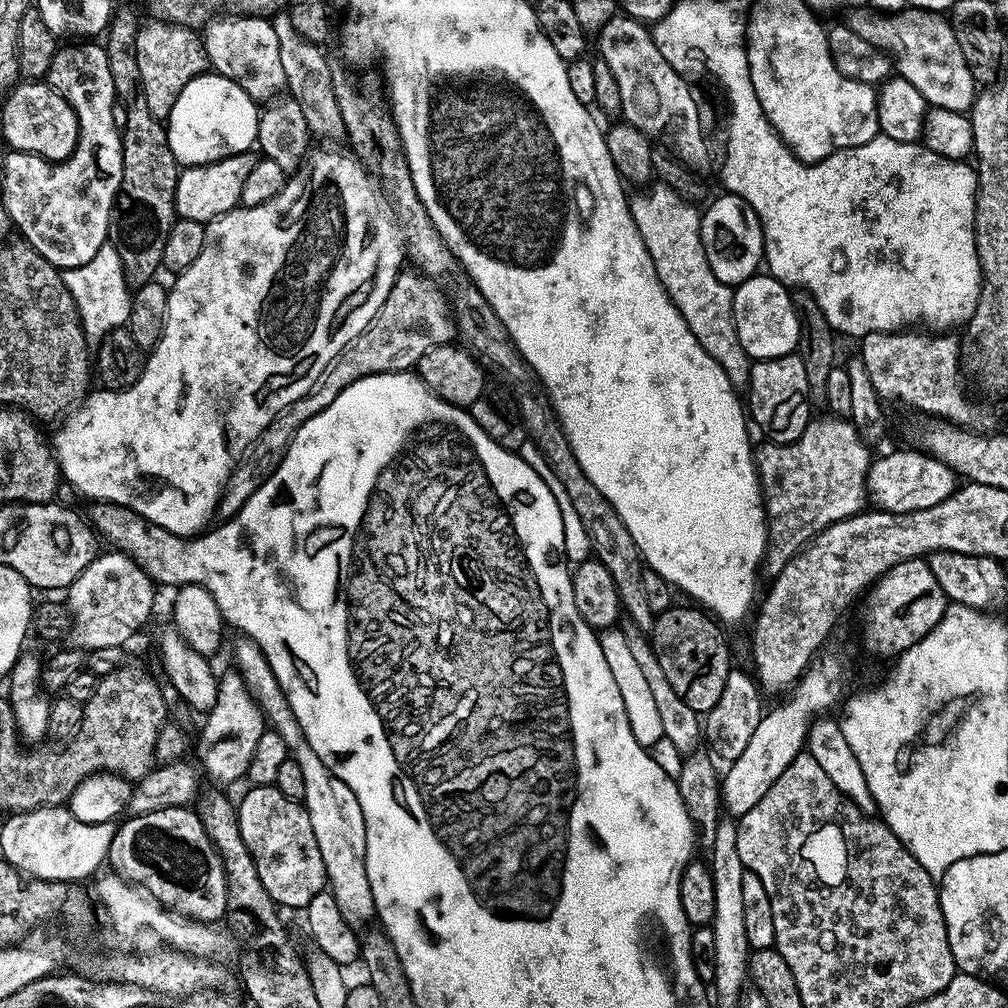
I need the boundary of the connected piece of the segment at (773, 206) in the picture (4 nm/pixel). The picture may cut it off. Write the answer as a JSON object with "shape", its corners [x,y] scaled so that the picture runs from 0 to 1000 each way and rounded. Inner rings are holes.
{"shape":[[[871,133],[863,141],[852,143],[846,147],[834,147],[820,155],[818,159],[813,159],[811,163],[799,163],[787,155],[786,150],[780,146],[777,139],[772,140],[774,149],[768,151],[768,159],[762,159],[762,151],[754,151],[754,159],[746,159],[746,183],[738,183],[738,190],[746,190],[746,207],[748,212],[754,218],[754,227],[758,230],[758,258],[760,259],[761,269],[769,278],[773,278],[775,282],[786,288],[800,288],[812,300],[812,304],[815,308],[815,312],[819,312],[819,319],[830,330],[839,329],[848,335],[855,335],[864,329],[891,329],[894,327],[904,326],[904,321],[918,321],[921,327],[940,327],[937,325],[944,325],[947,321],[953,323],[959,322],[963,318],[964,313],[968,311],[968,305],[972,303],[972,263],[974,261],[974,250],[970,245],[968,236],[968,188],[970,186],[970,171],[967,166],[964,167],[960,161],[956,159],[943,159],[938,155],[931,154],[930,151],[920,150],[916,142],[896,143],[890,139],[884,139],[882,135]]]}

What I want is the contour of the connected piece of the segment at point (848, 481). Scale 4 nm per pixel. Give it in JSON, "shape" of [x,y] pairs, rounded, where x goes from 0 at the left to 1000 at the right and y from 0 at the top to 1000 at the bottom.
{"shape":[[[807,415],[802,418],[800,427],[786,440],[767,440],[758,438],[748,448],[750,470],[754,478],[754,486],[760,497],[760,519],[762,521],[762,539],[758,545],[756,567],[762,573],[768,573],[790,553],[811,530],[817,527],[832,516],[840,516],[850,511],[858,503],[858,476],[863,461],[862,441],[854,437],[849,425],[840,416]]]}

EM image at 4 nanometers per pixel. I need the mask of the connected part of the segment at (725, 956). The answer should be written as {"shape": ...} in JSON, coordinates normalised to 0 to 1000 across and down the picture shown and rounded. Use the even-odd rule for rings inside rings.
{"shape":[[[714,817],[706,829],[706,853],[704,860],[708,871],[708,901],[710,909],[704,918],[708,927],[710,943],[710,971],[708,981],[718,996],[735,991],[743,971],[744,941],[740,935],[740,914],[736,912],[736,867],[740,864],[736,851],[732,851],[732,827],[730,817]]]}

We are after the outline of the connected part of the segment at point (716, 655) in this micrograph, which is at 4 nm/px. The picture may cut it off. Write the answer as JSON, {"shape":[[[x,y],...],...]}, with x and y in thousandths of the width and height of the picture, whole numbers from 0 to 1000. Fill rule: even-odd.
{"shape":[[[663,603],[656,611],[654,608],[645,624],[645,644],[653,655],[653,661],[657,661],[657,669],[661,669],[661,677],[669,681],[672,692],[691,708],[701,708],[712,692],[716,692],[716,685],[720,681],[724,666],[722,639],[714,628],[715,620],[705,610],[690,603]]]}

